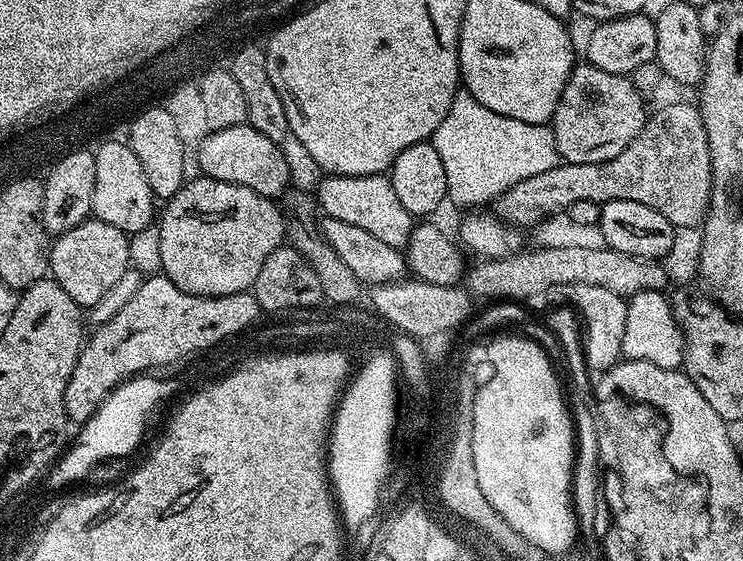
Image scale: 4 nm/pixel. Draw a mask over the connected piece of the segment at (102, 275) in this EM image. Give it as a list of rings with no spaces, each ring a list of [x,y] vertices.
[[[89,218],[69,229],[68,232],[61,232],[55,237],[56,240],[50,244],[50,276],[56,283],[74,298],[74,302],[81,306],[91,306],[98,302],[98,298],[110,290],[110,286],[117,282],[122,274],[130,271],[131,249],[130,240],[125,232],[110,226],[106,222]]]

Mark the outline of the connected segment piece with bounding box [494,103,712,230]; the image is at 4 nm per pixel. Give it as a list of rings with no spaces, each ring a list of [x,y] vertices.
[[[668,104],[656,113],[649,115],[644,128],[614,158],[597,164],[570,164],[561,162],[550,170],[542,170],[542,174],[534,174],[514,186],[504,189],[494,201],[494,214],[508,226],[520,224],[536,224],[547,216],[567,213],[574,202],[594,202],[601,206],[615,200],[642,202],[642,206],[650,206],[658,210],[677,229],[699,229],[708,215],[708,199],[712,196],[712,159],[710,158],[710,142],[706,138],[706,126],[702,124],[700,109],[692,104]]]

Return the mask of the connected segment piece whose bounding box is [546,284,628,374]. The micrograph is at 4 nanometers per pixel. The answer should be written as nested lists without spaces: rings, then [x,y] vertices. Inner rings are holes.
[[[563,284],[562,286],[554,286],[551,290],[546,294],[547,299],[551,301],[553,305],[556,306],[564,306],[573,309],[575,313],[578,315],[579,320],[582,325],[582,341],[583,341],[583,350],[584,350],[584,362],[585,365],[590,369],[593,368],[593,373],[599,374],[601,372],[605,372],[606,370],[610,370],[616,364],[620,363],[622,359],[622,338],[626,334],[626,314],[628,313],[628,300],[623,296],[619,296],[618,294],[614,294],[614,290],[606,290],[606,286],[586,286],[585,284]]]

